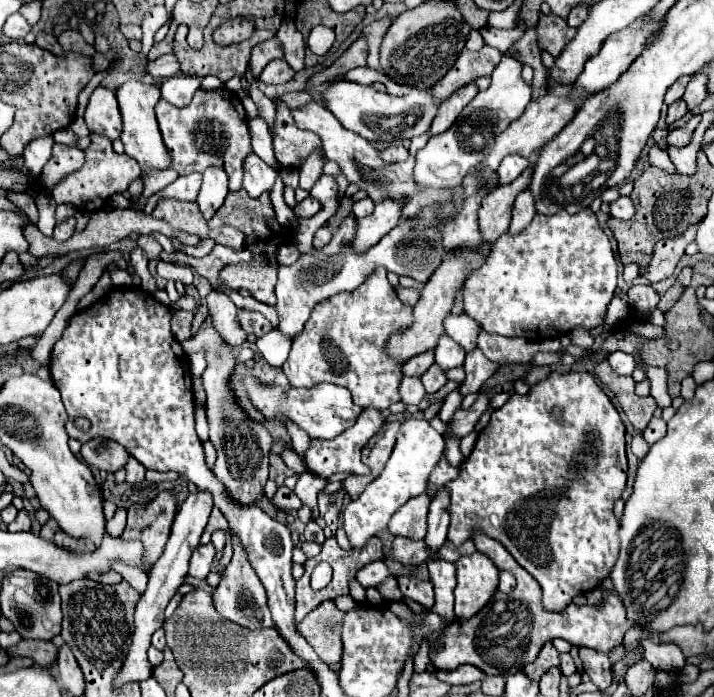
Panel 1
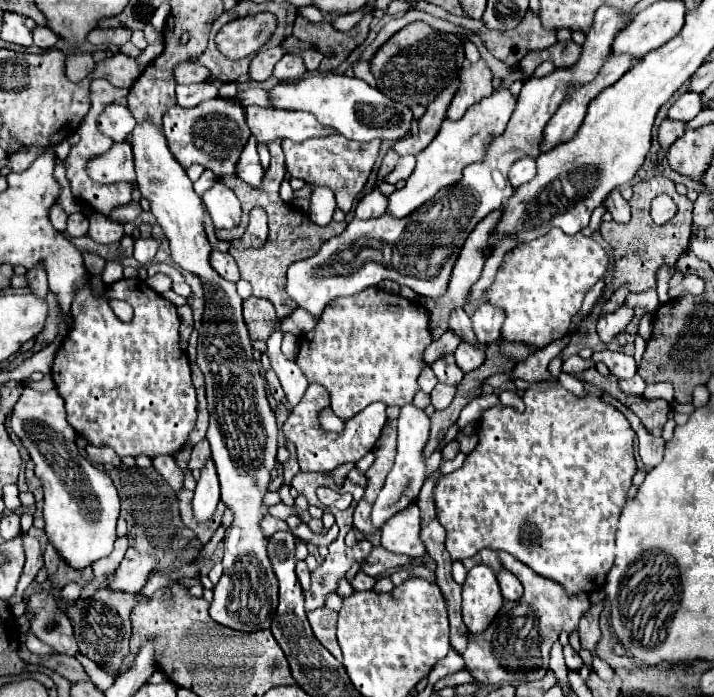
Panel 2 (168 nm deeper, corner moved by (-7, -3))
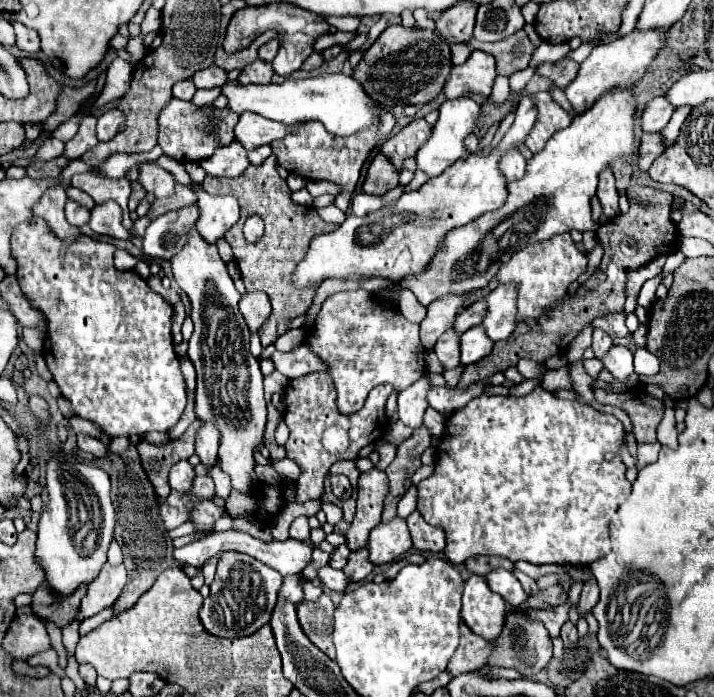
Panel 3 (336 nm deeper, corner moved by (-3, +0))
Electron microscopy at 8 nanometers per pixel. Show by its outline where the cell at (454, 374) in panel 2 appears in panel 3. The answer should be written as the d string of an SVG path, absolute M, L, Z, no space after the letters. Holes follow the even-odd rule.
M448 328L434 346L436 356L442 360L444 368L456 368L460 364L460 336L454 332L454 328Z

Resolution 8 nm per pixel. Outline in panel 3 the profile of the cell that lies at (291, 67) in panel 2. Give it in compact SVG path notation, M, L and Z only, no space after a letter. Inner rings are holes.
M266 4L264 6L246 6L238 12L234 12L230 24L226 30L226 40L224 40L224 50L226 52L238 52L242 48L246 48L246 44L250 44L254 38L258 38L260 34L267 30L276 30L280 40L283 40L283 47L278 50L272 68L278 76L290 76L292 72L296 72L302 62L312 54L312 46L316 42L318 36L326 34L330 30L328 22L322 16L316 16L308 10L302 10L298 6L292 4Z

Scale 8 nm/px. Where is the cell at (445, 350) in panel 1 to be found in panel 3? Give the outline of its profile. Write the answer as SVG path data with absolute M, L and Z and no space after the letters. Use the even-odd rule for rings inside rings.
M474 326L462 334L460 348L462 348L462 364L472 364L478 362L480 358L490 354L492 340L486 336L486 330L480 326Z

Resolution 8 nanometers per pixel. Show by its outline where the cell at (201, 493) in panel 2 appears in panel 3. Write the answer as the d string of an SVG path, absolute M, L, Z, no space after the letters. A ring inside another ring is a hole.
M202 422L196 432L196 454L200 456L200 460L212 466L218 458L218 444L218 428L214 428L214 424L210 422Z

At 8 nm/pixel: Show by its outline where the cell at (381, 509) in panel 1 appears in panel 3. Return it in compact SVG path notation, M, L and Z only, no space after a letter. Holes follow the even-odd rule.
M426 374L426 376L422 376L422 380L416 380L410 388L406 388L398 394L398 414L406 426L410 426L414 430L422 426L424 410L428 408L426 394L430 388L432 388L432 382Z

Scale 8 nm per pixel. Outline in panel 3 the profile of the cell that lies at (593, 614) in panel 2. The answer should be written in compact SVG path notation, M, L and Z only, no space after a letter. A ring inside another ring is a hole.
M594 576L590 580L586 580L584 584L584 590L582 590L582 596L580 596L580 602L578 602L578 610L580 610L580 616L586 614L586 610L594 608L596 602L598 602L598 584L594 580Z

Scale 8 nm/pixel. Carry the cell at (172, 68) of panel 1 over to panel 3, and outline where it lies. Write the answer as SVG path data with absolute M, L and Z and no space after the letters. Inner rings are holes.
M210 66L206 70L200 70L192 78L192 82L196 84L196 88L208 88L208 90L210 88L220 88L222 84L226 84L226 80L228 80L226 70L218 68L218 66Z

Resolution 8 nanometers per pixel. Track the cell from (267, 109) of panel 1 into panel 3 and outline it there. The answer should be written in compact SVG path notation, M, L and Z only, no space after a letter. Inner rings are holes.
M270 156L260 166L250 166L242 176L235 178L214 178L206 176L202 182L202 188L214 196L234 196L240 204L240 220L226 232L226 242L232 246L234 262L240 268L242 280L246 284L246 290L262 290L270 296L272 302L272 314L270 318L260 326L260 342L262 346L270 346L276 342L278 336L288 332L288 322L296 316L304 314L316 294L316 288L306 288L306 292L298 292L298 288L292 286L292 272L298 266L298 262L306 256L308 244L316 234L328 234L338 224L324 222L314 208L300 206L292 202L290 188L284 178L276 172L276 156ZM248 216L260 216L264 220L264 236L258 242L246 242L242 234L242 226Z

